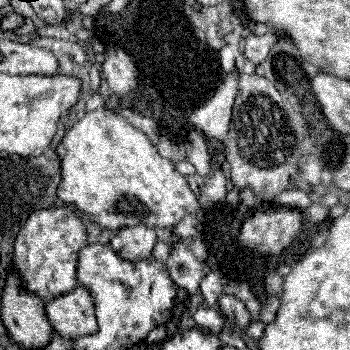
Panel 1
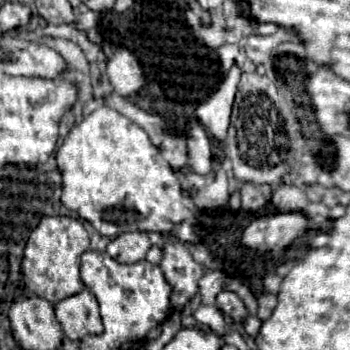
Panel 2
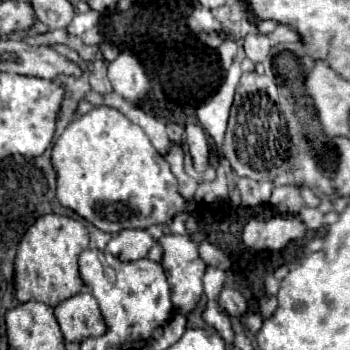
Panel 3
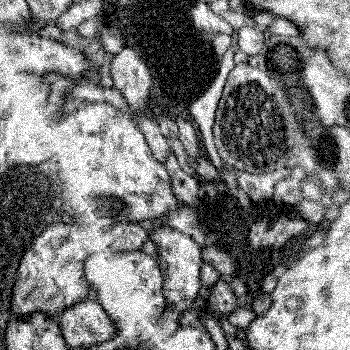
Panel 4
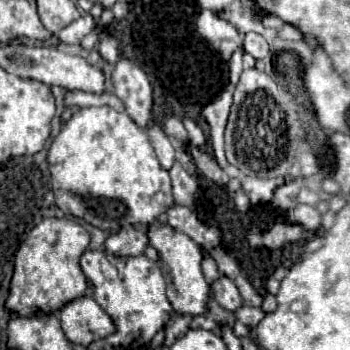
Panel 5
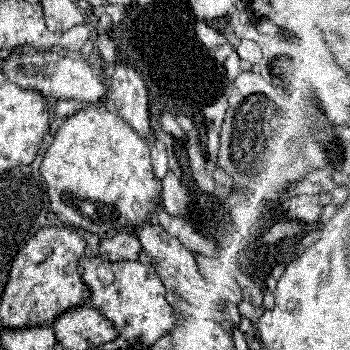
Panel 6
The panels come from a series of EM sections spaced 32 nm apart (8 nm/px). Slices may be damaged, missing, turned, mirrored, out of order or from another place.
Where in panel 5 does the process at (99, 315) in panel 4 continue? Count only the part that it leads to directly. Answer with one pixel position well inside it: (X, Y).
(82, 320)

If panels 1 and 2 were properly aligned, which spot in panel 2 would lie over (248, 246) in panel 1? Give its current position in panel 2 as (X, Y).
(249, 247)

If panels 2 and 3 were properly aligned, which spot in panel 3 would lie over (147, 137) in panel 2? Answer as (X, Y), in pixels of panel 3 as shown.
(149, 139)

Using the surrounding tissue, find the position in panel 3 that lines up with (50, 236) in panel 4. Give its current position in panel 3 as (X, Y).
(44, 229)

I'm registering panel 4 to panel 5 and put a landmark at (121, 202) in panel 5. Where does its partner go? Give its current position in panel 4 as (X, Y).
(116, 198)

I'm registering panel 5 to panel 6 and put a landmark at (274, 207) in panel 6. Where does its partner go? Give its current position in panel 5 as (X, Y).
(275, 212)

